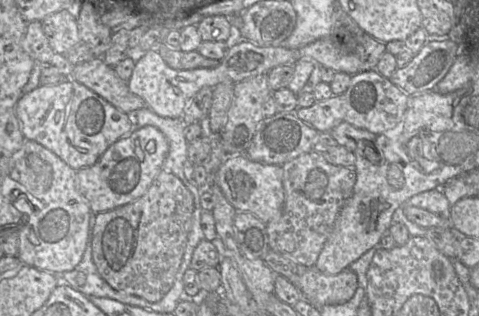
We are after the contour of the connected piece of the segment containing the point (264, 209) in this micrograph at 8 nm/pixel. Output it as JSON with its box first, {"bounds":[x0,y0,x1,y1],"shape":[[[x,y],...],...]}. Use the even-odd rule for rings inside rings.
{"bounds":[211,154,285,224],"shape":[[[246,154],[225,159],[215,173],[211,173],[211,183],[216,183],[227,201],[237,212],[250,212],[267,224],[278,220],[283,212],[285,194],[283,189],[283,168],[252,161]]]}

